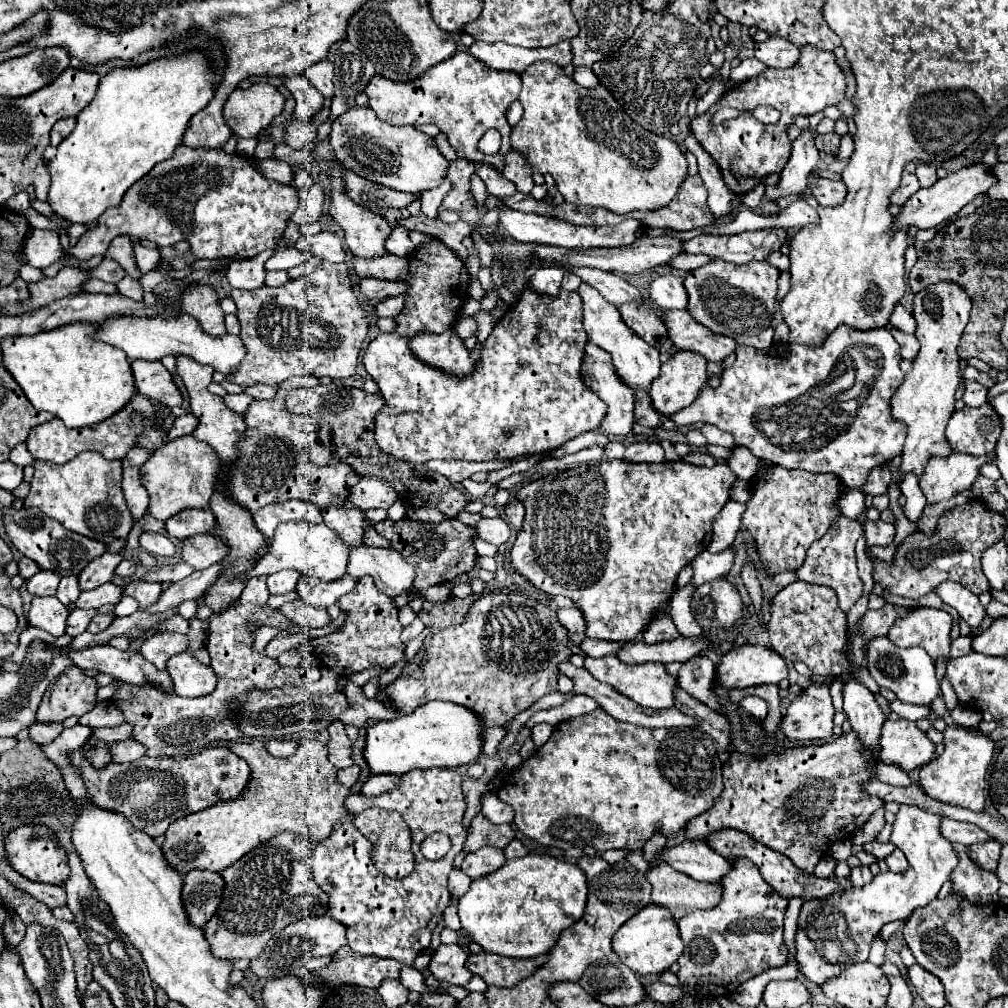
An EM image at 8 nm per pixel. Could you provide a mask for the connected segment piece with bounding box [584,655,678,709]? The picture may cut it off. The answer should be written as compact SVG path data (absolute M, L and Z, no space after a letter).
M606 655L602 659L584 659L584 669L594 675L594 679L598 679L600 683L612 685L618 693L630 697L632 701L636 701L642 707L650 707L650 709L666 709L666 707L674 707L674 689L678 685L676 677L668 675L664 665L658 663L642 663L642 665L626 665L622 661L618 661L618 657L614 655Z

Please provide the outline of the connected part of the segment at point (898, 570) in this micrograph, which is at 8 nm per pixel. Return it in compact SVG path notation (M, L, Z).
M970 499L964 505L944 511L932 535L926 535L922 531L910 533L896 547L892 563L886 563L868 553L874 565L872 577L888 593L910 597L910 599L924 597L944 581L960 583L962 587L970 589L974 595L986 593L990 591L990 585L986 581L986 575L982 573L980 557L988 547L992 547L1004 535L1004 531L1006 531L1006 519L1002 515L990 513L976 499Z

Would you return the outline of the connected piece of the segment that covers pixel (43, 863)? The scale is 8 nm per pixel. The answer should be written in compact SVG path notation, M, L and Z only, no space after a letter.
M20 825L18 829L6 833L6 857L10 865L30 881L62 885L70 875L66 851L58 845L54 833L46 825Z

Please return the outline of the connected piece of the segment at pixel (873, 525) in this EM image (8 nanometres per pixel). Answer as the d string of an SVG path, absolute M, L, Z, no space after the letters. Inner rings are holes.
M882 519L878 521L866 521L864 523L864 539L866 545L890 545L894 541L894 525L892 523L884 523Z

